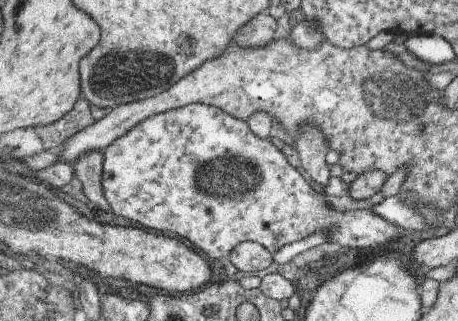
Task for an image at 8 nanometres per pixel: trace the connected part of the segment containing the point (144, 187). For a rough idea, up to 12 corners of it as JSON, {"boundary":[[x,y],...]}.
{"boundary":[[222,109],[150,116],[103,152],[110,208],[226,261],[314,231],[402,238],[328,206]]}

